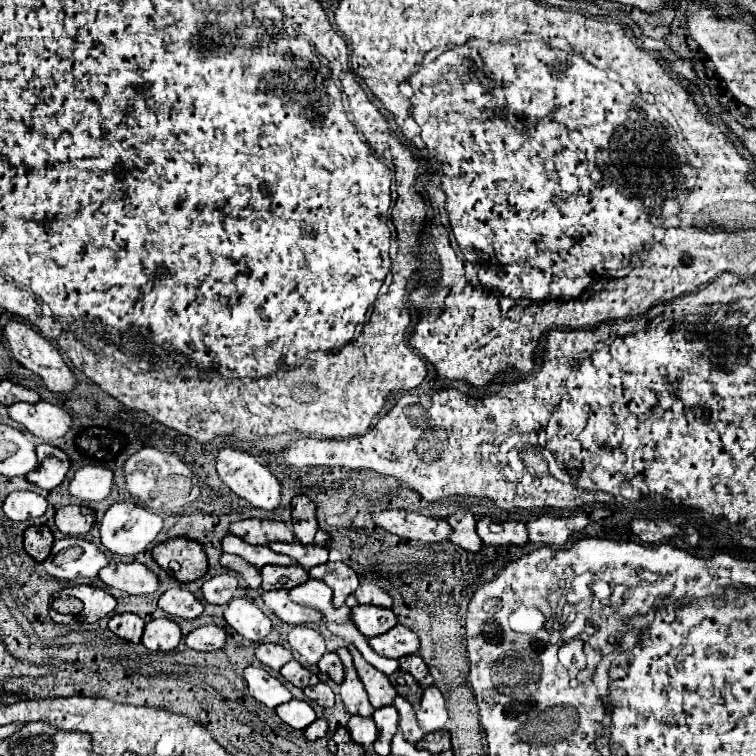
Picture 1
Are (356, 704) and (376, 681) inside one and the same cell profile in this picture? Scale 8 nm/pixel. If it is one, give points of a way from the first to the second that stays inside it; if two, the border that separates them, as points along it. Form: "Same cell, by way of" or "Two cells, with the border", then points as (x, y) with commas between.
Two cells, with the border (346, 646), (353, 657), (355, 670), (364, 684), (369, 700), (376, 709)

